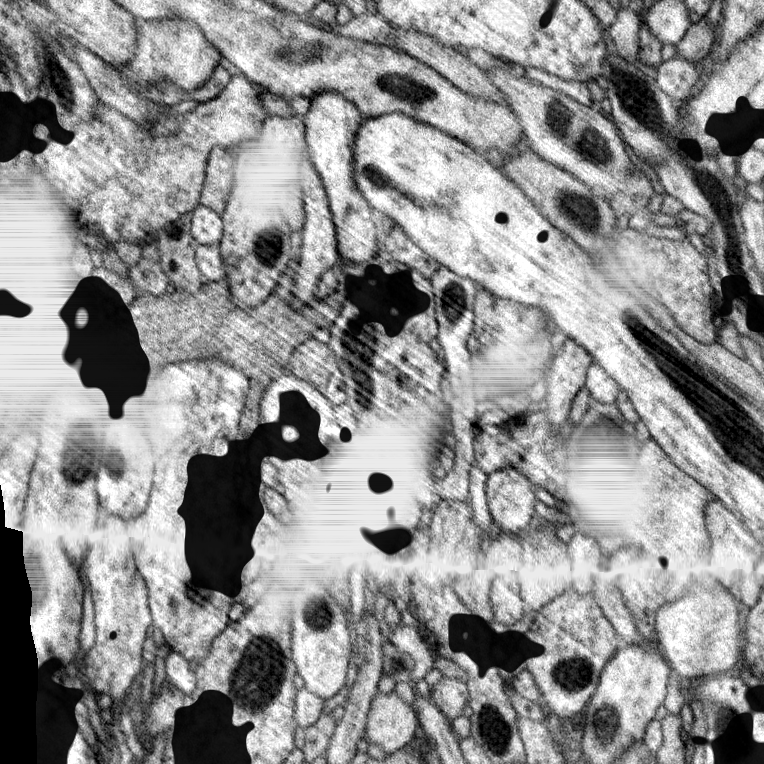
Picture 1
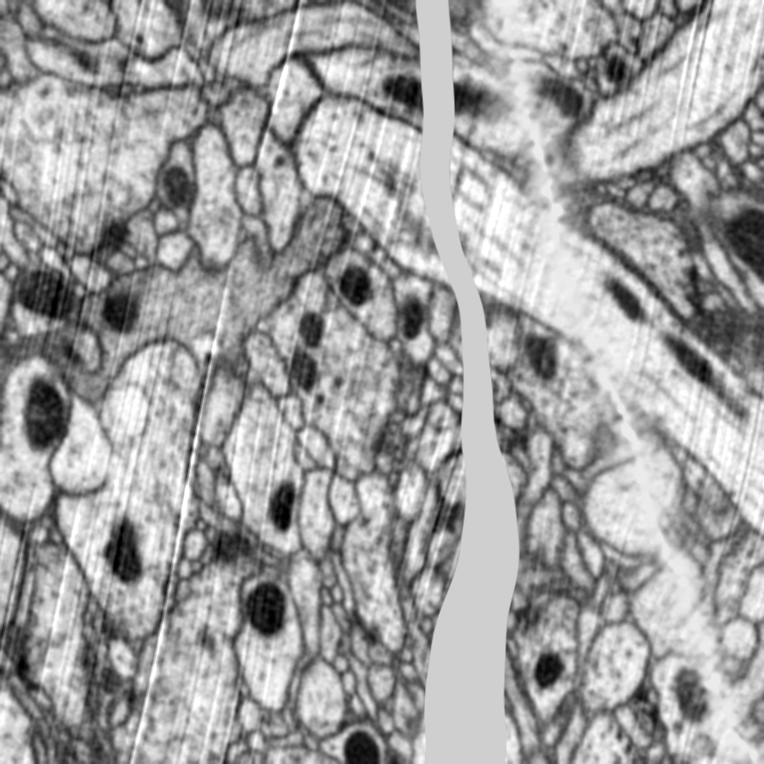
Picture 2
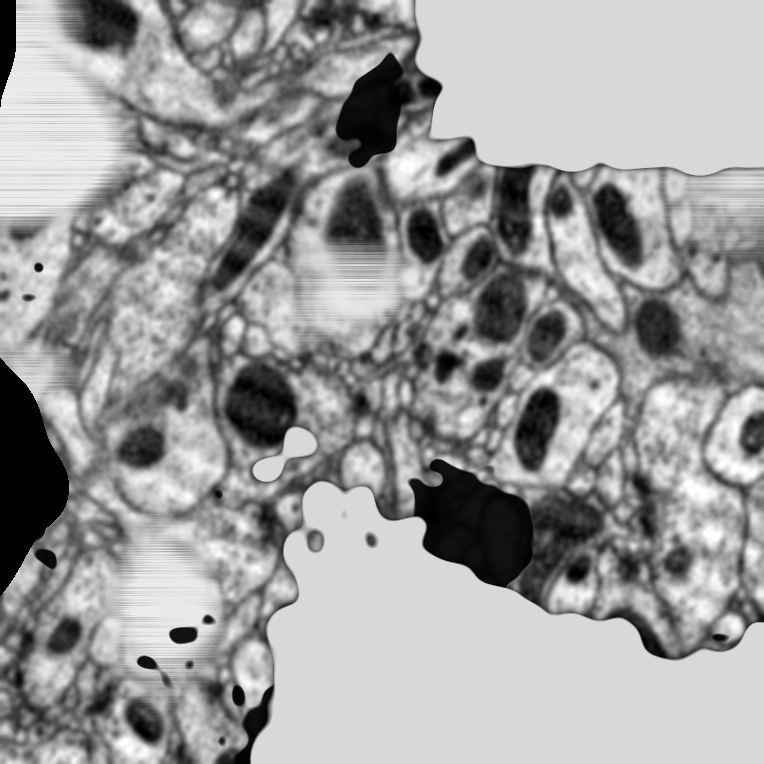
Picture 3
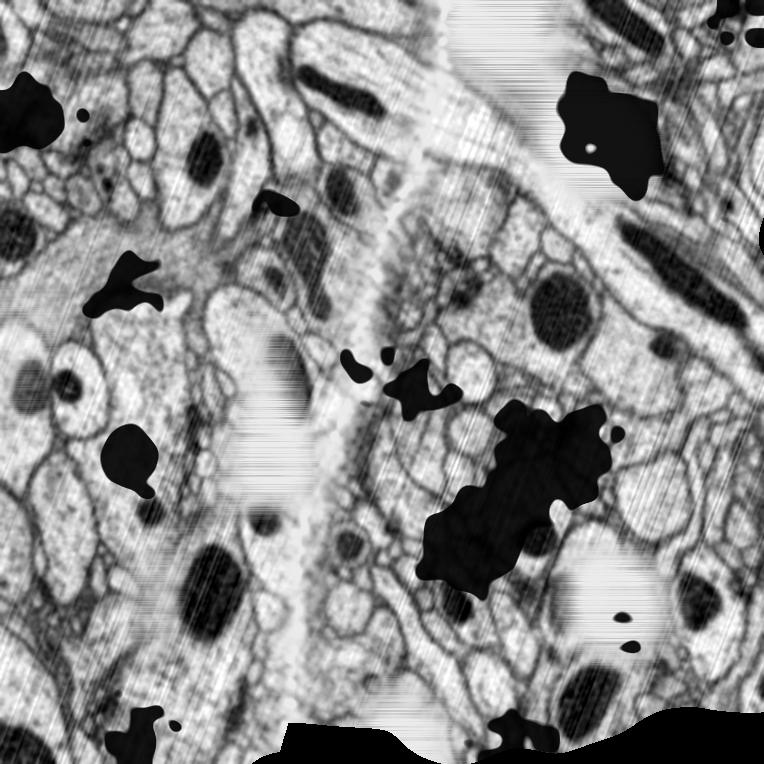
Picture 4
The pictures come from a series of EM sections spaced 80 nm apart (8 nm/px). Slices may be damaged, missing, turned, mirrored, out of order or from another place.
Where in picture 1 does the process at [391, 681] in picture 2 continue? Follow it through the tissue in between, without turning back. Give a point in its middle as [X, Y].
[451, 697]

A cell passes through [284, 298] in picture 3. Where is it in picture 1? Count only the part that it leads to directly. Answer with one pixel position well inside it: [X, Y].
[568, 371]

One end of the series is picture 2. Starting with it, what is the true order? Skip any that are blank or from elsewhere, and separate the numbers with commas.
2, 1, 4, 3

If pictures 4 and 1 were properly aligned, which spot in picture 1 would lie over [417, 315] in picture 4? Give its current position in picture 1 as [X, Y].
[463, 442]

